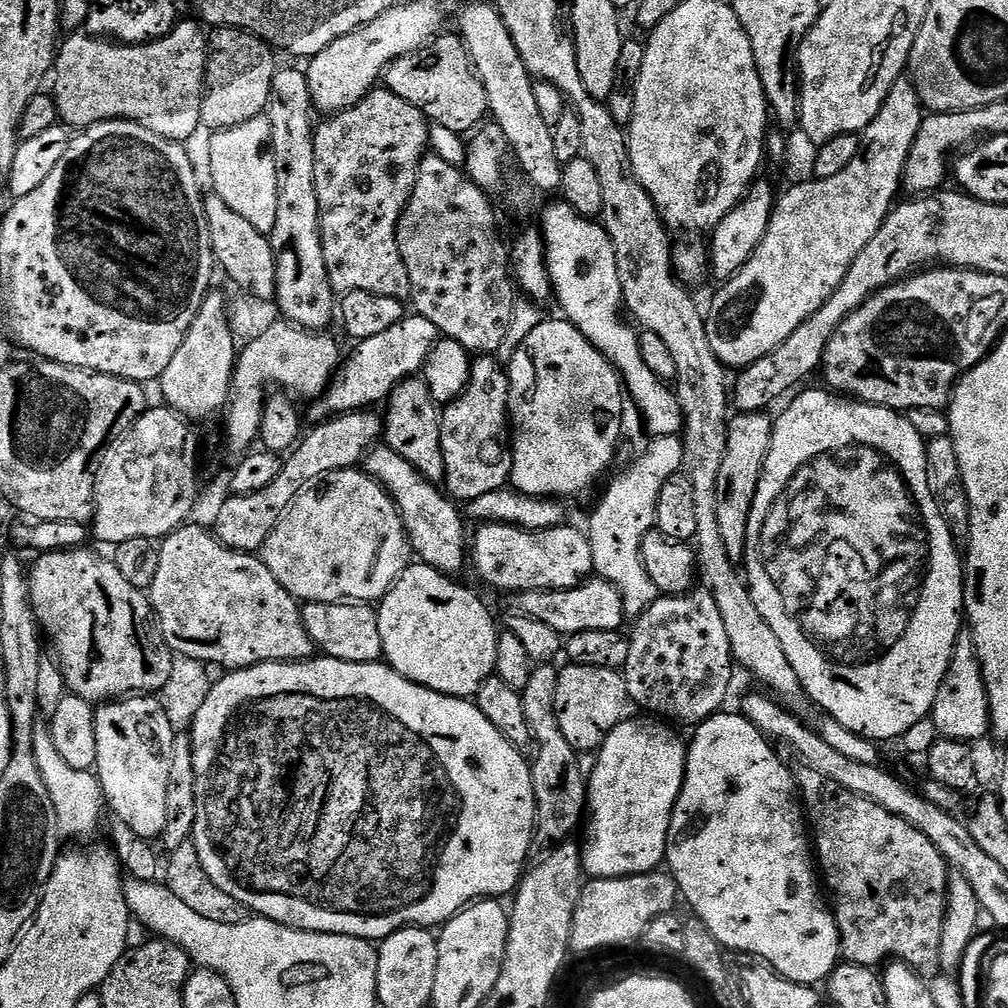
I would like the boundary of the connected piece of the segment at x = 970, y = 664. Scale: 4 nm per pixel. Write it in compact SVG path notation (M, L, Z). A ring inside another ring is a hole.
M961 630L958 634L954 654L946 670L946 678L942 678L942 686L934 698L930 718L937 733L945 740L977 742L976 740L982 739L984 735L989 735L992 715L988 705L988 691L984 685L982 666L972 641L971 631Z

